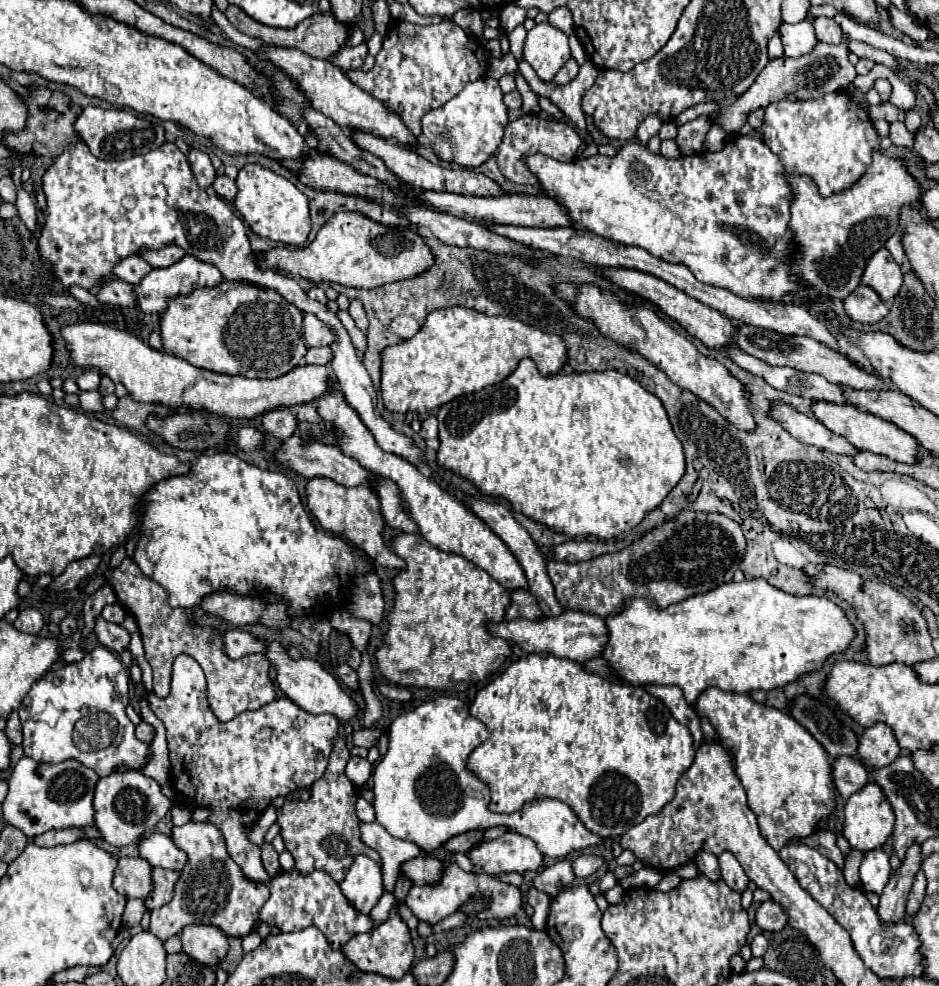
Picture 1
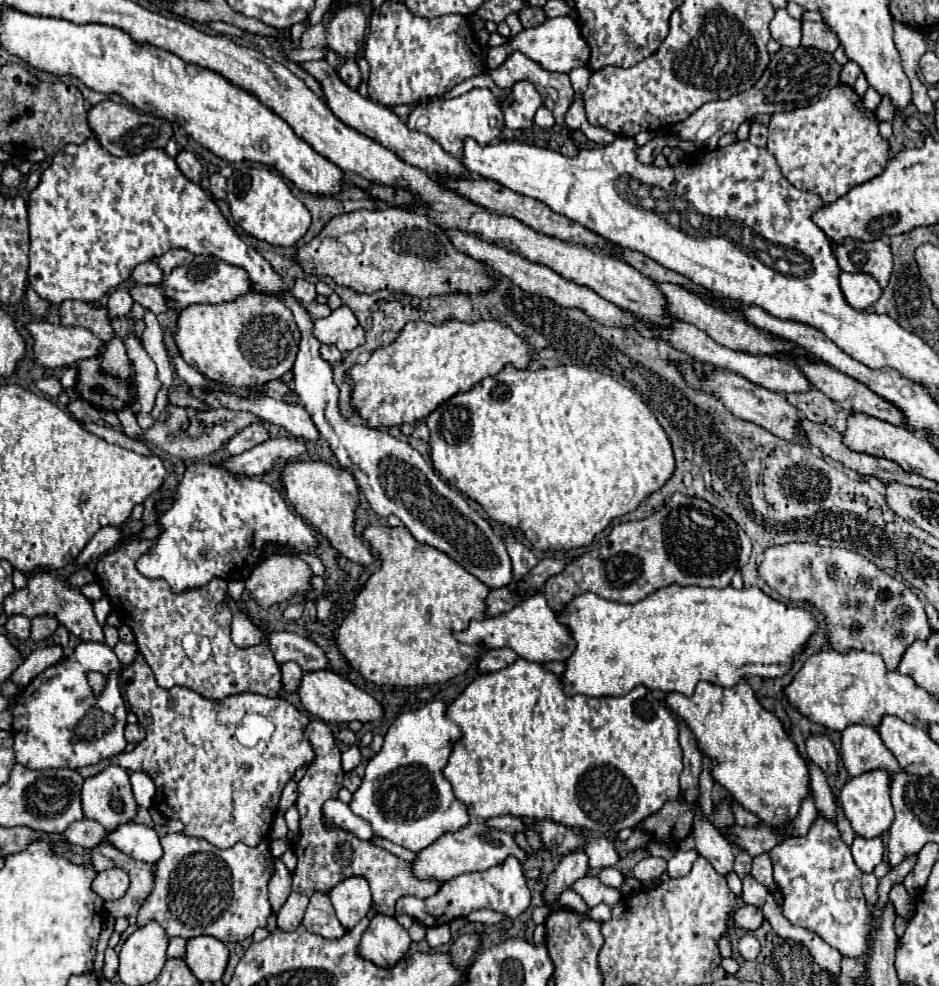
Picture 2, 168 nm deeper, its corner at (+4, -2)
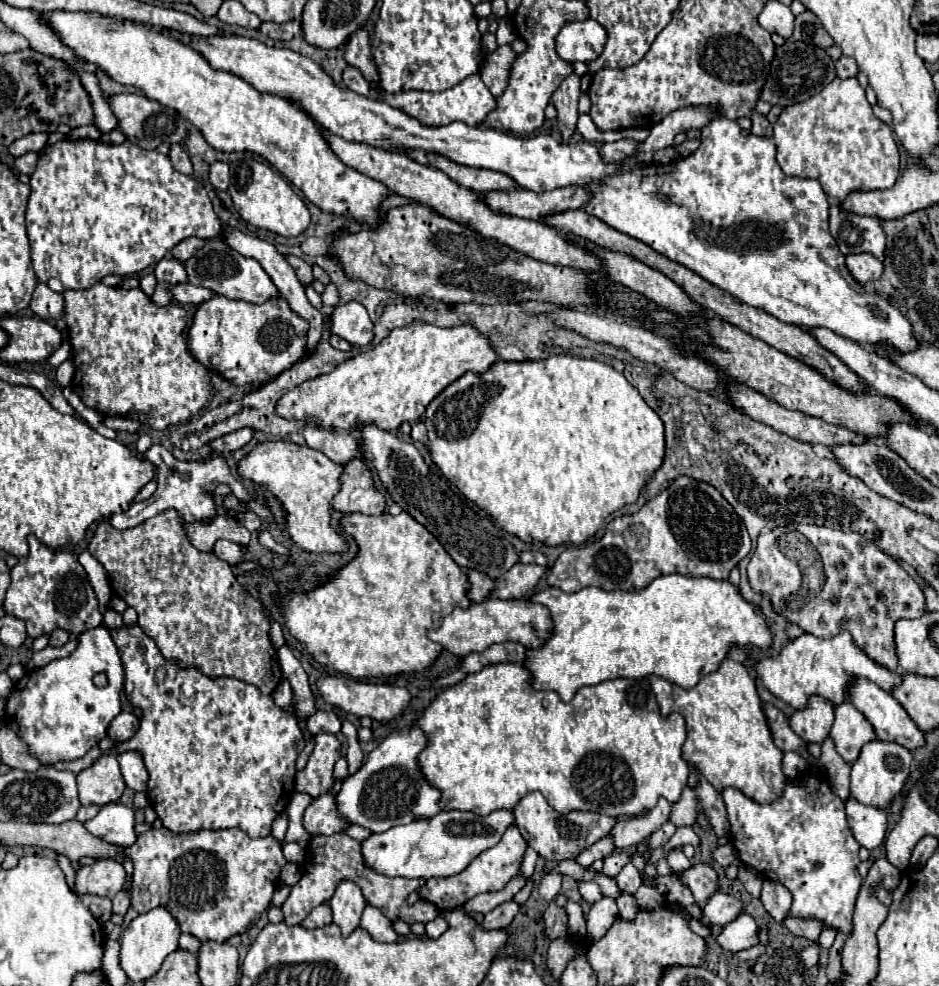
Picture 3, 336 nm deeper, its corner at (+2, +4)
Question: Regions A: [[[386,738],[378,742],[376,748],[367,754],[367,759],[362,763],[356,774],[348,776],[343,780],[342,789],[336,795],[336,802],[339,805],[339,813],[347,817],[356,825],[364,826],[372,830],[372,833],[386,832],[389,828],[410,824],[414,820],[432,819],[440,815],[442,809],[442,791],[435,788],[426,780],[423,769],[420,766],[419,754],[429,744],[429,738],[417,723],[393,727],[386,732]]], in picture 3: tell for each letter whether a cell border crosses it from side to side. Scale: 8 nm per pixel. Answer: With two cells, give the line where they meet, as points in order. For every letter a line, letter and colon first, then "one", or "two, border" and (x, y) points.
A: one

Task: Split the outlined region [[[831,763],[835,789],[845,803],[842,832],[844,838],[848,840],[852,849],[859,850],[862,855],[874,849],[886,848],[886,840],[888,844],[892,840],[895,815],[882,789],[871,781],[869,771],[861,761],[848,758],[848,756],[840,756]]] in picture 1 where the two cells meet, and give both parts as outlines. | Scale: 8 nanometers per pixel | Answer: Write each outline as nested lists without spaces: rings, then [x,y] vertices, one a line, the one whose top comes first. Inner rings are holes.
[[[840,756],[831,763],[835,789],[844,802],[848,801],[852,794],[860,792],[871,781],[869,771],[861,761],[848,758],[848,756]]]
[[[870,781],[860,792],[852,794],[844,803],[845,818],[842,833],[851,848],[859,850],[862,855],[874,849],[886,848],[886,840],[888,840],[888,844],[892,840],[895,815],[880,786]]]

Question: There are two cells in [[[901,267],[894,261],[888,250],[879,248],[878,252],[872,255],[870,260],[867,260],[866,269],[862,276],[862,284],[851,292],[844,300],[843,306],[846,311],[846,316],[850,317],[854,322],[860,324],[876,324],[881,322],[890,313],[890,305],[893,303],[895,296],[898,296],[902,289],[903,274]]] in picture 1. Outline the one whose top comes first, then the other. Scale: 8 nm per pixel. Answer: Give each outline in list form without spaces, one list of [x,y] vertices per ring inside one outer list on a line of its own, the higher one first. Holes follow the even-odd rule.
[[[879,248],[878,252],[867,260],[862,283],[874,289],[881,300],[890,306],[902,289],[903,274],[900,269],[900,265],[894,261],[888,250]]]
[[[858,285],[843,303],[846,316],[860,324],[876,324],[881,322],[890,313],[890,306],[881,300],[874,289]]]

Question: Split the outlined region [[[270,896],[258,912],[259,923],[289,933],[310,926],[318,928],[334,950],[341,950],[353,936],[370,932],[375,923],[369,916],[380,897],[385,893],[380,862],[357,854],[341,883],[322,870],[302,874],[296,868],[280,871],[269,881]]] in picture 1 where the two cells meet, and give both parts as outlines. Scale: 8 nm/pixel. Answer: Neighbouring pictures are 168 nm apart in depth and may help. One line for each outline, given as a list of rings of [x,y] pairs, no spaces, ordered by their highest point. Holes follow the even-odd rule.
[[[357,854],[339,885],[358,912],[369,914],[385,893],[380,862]]]
[[[295,867],[280,871],[270,879],[269,889],[270,896],[260,908],[258,920],[270,928],[276,926],[280,932],[296,932],[315,926],[326,936],[331,948],[341,950],[353,936],[375,929],[375,923],[369,914],[358,912],[340,890],[339,883],[322,870],[315,869],[308,874],[302,874]]]

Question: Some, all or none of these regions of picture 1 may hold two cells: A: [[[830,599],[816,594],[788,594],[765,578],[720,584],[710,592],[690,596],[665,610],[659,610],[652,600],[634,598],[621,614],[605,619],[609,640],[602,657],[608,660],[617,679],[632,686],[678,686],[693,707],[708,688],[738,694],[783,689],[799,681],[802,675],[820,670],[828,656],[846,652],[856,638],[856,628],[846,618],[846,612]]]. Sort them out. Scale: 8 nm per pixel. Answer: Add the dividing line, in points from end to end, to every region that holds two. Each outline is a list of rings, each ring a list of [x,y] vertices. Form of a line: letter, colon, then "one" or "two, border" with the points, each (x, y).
A: one

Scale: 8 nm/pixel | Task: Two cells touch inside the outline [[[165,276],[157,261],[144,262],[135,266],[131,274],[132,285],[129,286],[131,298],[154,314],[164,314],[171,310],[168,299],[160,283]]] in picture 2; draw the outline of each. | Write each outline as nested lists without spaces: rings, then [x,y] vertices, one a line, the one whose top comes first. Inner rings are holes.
[[[149,261],[135,266],[131,274],[131,282],[135,285],[160,286],[164,276],[165,274],[162,273],[157,261]]]
[[[132,284],[129,289],[131,298],[139,302],[145,309],[154,312],[154,314],[164,314],[171,310],[167,296],[163,293],[163,289],[160,286]]]

